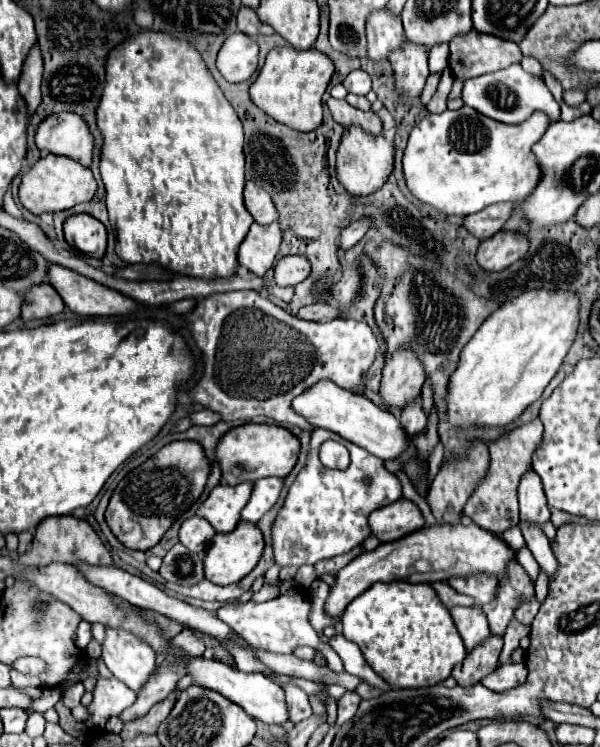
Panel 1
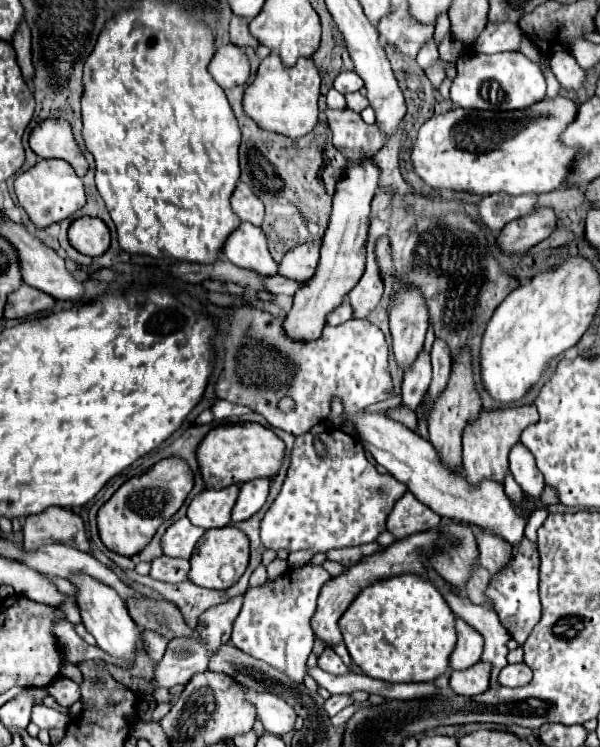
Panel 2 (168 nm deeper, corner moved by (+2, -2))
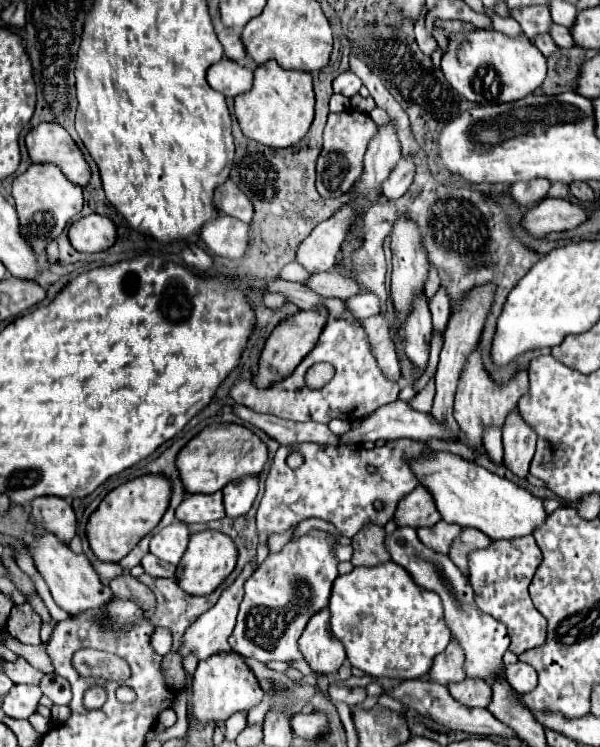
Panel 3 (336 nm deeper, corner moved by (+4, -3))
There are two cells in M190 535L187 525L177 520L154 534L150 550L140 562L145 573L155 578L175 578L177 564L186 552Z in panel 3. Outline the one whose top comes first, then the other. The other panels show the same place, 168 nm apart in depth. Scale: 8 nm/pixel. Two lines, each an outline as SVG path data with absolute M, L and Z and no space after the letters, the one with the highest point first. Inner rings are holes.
M176 520L152 536L149 552L163 562L177 565L186 552L190 535L187 525Z
M148 552L141 560L140 564L142 568L150 576L154 576L155 578L175 578L177 565L163 562L163 560L160 560L160 558L157 558L151 552Z

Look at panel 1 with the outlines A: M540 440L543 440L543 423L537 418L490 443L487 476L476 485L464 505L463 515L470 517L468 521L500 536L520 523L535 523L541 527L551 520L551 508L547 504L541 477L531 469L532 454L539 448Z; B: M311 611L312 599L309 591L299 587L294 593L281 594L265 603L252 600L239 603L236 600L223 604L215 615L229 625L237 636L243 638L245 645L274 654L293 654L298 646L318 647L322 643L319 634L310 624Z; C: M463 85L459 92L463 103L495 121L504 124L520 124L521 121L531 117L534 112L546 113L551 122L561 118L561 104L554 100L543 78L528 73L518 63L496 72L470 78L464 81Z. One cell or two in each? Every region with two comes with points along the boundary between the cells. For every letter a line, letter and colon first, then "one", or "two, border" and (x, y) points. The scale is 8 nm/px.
A: two, border (530, 467), (519, 479), (516, 489), (520, 522)
B: one
C: one

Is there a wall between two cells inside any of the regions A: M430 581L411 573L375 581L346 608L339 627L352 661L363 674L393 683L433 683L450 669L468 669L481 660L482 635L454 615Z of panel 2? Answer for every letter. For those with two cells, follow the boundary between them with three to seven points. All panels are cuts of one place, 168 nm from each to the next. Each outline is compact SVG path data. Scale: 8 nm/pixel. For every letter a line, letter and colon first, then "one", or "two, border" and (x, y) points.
A: two, border (457, 618), (454, 621), (456, 642), (449, 657), (449, 666), (451, 668)

